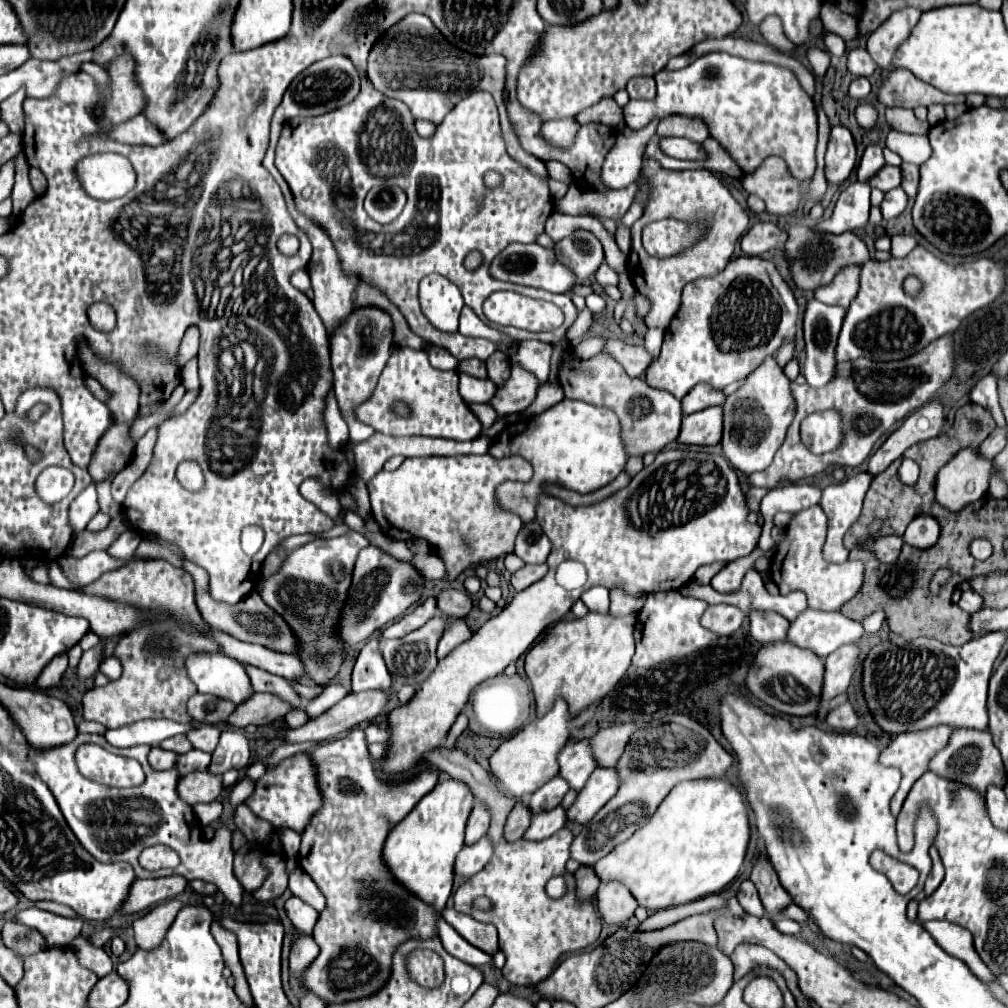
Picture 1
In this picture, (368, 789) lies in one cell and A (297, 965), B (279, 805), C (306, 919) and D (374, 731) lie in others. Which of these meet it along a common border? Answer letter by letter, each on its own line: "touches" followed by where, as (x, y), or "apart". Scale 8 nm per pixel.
A: touches (313, 961)
B: touches (317, 788)
C: touches (315, 922)
D: touches (364, 735)

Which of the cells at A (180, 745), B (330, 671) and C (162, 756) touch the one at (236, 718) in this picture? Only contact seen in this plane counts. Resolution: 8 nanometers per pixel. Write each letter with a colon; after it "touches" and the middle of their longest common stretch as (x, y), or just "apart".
A: apart
B: apart
C: apart

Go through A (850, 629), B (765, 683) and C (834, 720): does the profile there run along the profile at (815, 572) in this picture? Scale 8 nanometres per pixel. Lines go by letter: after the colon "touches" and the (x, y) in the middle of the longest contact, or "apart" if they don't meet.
A: touches (823, 610)
B: apart
C: apart

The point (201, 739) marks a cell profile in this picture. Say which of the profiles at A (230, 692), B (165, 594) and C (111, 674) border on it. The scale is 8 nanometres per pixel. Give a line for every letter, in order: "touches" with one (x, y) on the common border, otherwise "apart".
A: apart
B: touches (210, 725)
C: apart

